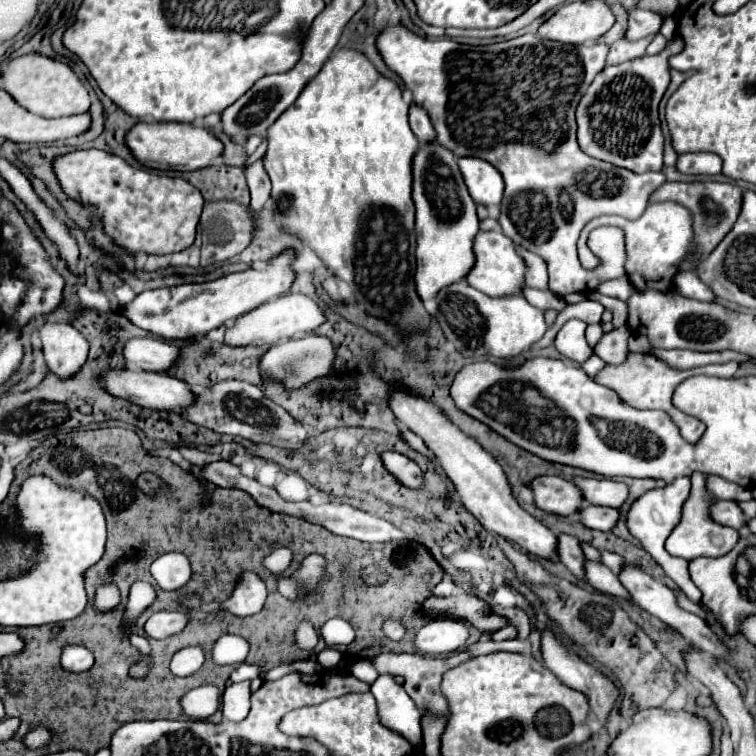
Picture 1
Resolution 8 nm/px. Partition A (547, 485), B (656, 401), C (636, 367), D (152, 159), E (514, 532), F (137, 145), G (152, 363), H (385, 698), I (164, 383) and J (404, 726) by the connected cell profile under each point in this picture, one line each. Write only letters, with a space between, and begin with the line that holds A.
A
B C
D F
E
G
H J
I

